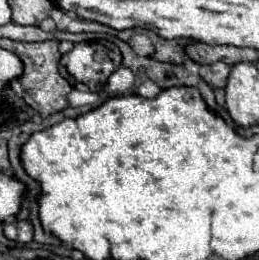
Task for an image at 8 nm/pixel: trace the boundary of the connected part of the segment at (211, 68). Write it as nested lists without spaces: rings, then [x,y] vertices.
[[[217,61],[217,63],[211,63],[211,65],[201,65],[199,67],[199,75],[211,87],[225,87],[227,77],[229,77],[229,71],[231,71],[231,67],[227,63],[223,63],[223,61]]]

